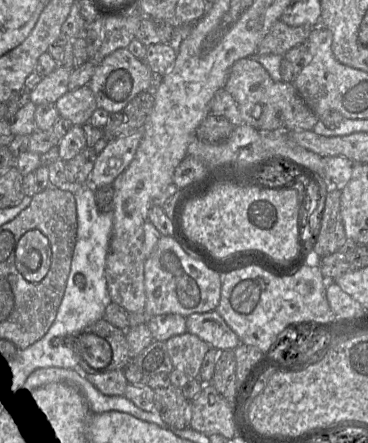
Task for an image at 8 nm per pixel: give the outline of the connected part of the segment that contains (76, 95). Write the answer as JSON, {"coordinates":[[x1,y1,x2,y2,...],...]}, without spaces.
{"coordinates":[[88,85,66,92,55,102,55,106,60,117,76,126,87,124,97,109,94,94]]}

